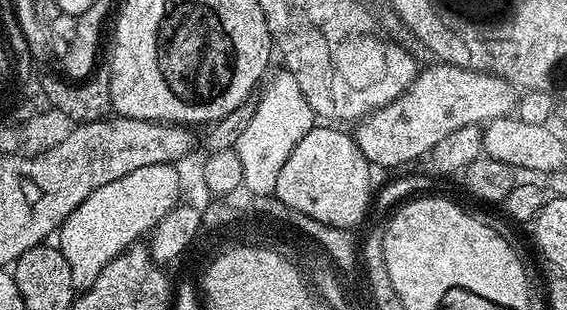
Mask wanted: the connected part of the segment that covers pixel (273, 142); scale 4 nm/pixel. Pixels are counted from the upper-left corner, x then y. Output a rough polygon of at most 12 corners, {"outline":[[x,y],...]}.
{"outline":[[286,69],[266,80],[237,137],[242,186],[258,197],[315,111]]}

